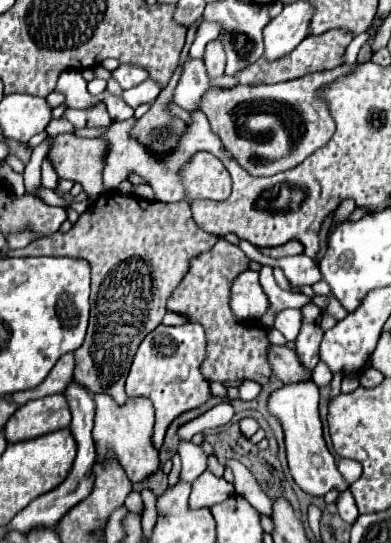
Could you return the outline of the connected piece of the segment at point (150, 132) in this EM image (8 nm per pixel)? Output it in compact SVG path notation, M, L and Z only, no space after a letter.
M202 18L188 28L186 46L184 46L184 52L182 52L178 70L176 70L176 74L172 76L170 84L160 92L160 96L156 98L156 102L152 104L152 108L136 122L136 126L134 126L134 130L132 130L132 134L134 134L142 144L146 144L148 148L154 148L154 152L158 152L158 154L168 152L168 150L176 144L178 136L182 134L182 130L184 130L184 126L186 126L180 118L172 116L166 106L172 102L174 86L176 86L176 82L178 82L180 68L182 68L182 64L184 64L184 60L186 60L186 54L188 54L186 50L190 48L190 44L192 44L192 40L194 40L194 34L196 34L196 28L198 28L200 22L202 22Z

